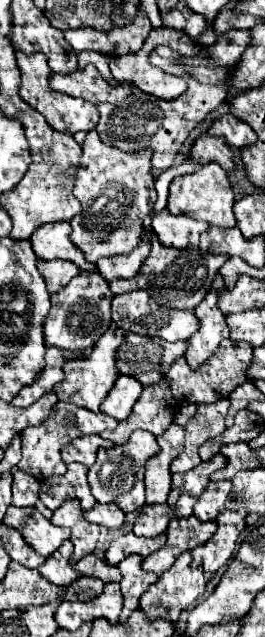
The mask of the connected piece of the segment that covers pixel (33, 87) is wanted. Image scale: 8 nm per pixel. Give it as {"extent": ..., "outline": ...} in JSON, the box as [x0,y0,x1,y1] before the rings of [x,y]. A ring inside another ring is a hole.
{"extent":[17,53,99,135],"outline":[[[17,53],[17,65],[21,69],[21,97],[31,105],[35,107],[45,119],[47,123],[61,131],[61,133],[71,133],[75,135],[77,131],[91,131],[97,127],[97,121],[99,121],[99,109],[97,105],[85,101],[85,99],[75,99],[75,97],[69,97],[69,95],[63,95],[63,93],[57,93],[49,87],[49,75],[51,75],[51,69],[45,61],[45,55],[43,53],[33,53],[33,55],[25,55],[25,53]]]}

